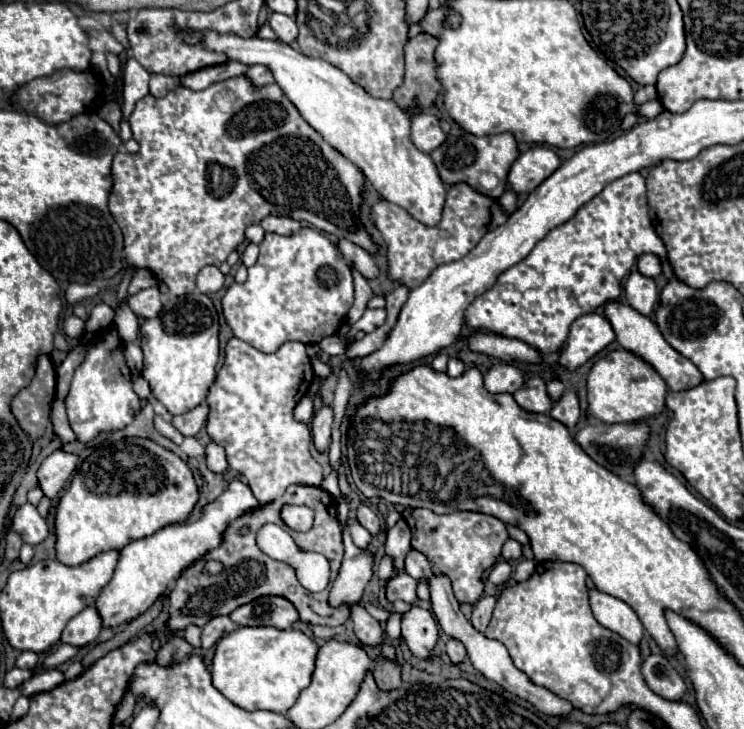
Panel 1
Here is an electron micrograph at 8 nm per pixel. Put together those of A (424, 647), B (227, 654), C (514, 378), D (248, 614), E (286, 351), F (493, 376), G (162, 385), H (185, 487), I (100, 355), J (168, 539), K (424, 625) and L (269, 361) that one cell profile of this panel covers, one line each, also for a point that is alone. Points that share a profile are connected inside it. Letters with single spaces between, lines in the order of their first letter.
A K
B
C F
D
E L
G
H
I
J

